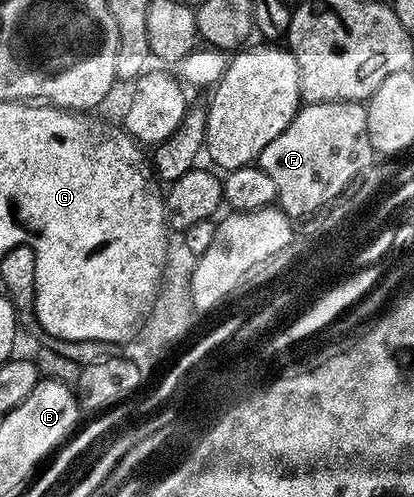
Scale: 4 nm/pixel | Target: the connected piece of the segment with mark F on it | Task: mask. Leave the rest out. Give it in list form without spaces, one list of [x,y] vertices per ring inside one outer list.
[[[313,102],[305,105],[295,120],[262,152],[258,165],[270,175],[278,187],[278,206],[289,218],[296,220],[300,202],[328,198],[328,194],[312,194],[312,174],[316,174],[316,158],[332,146],[348,142],[348,150],[369,150],[372,141],[368,135],[368,108],[363,102]]]

